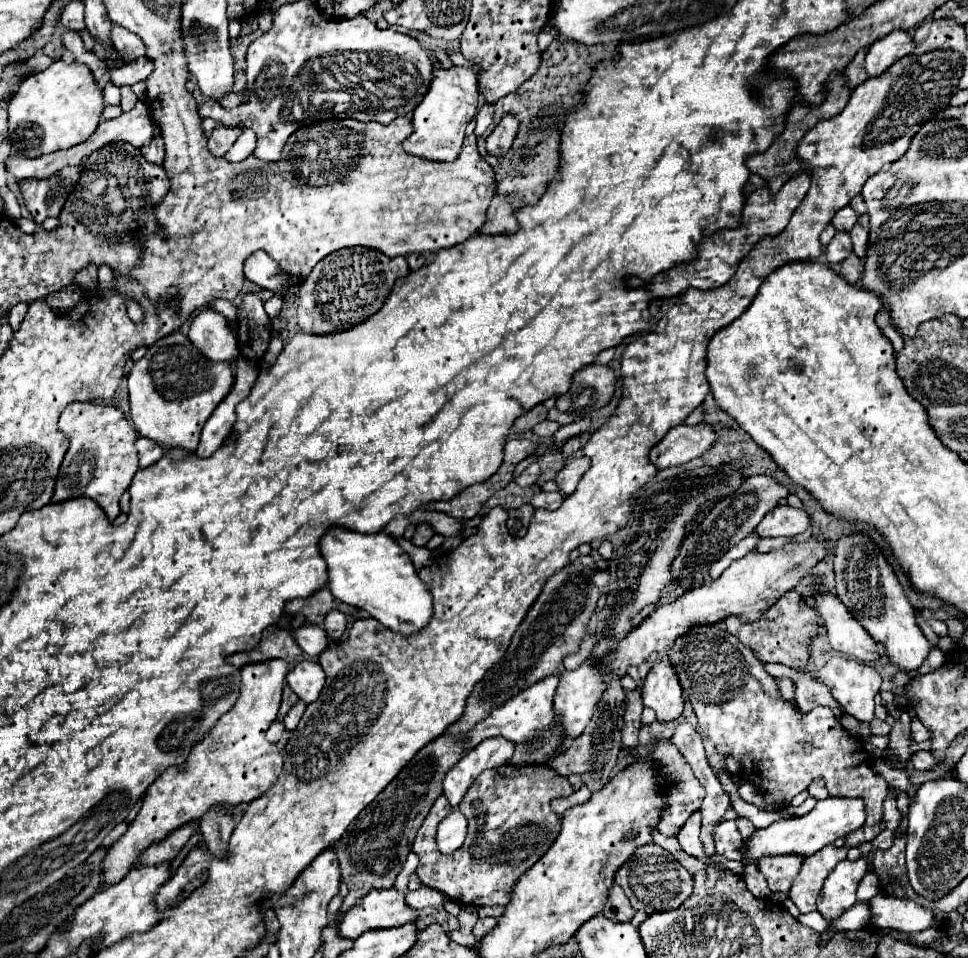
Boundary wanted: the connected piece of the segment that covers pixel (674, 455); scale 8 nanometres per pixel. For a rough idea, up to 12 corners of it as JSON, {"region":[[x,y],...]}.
{"region":[[706,422],[680,424],[650,450],[660,470],[708,452],[718,434]]}

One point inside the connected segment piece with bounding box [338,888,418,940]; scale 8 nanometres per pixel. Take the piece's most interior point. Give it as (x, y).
(380, 909)

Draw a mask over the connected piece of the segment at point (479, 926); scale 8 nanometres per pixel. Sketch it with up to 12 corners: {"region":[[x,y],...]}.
{"region":[[480,918],[474,936],[480,940],[496,926],[496,918]]}

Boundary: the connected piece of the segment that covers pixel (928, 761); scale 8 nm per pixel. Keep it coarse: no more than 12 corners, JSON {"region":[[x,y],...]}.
{"region":[[916,752],[912,762],[916,770],[932,770],[936,758],[930,752]]}

